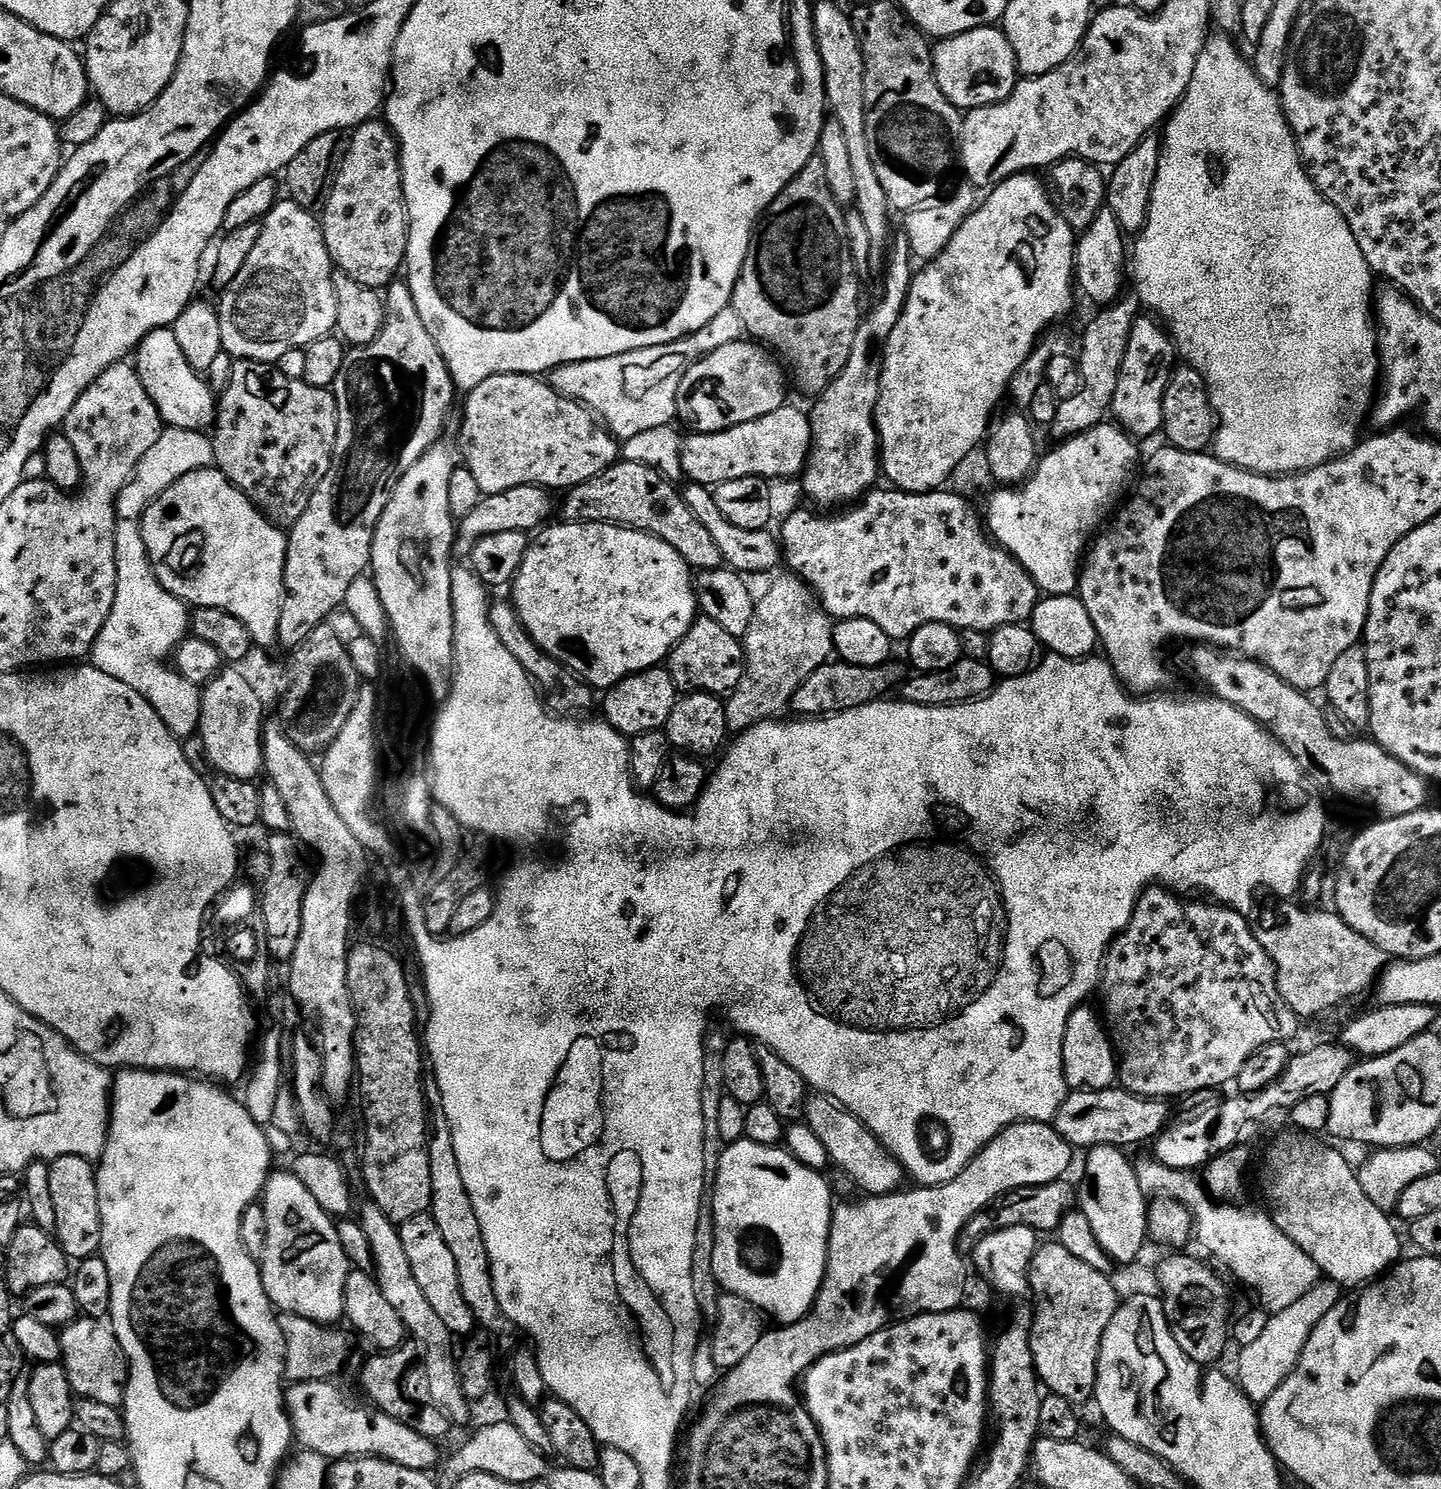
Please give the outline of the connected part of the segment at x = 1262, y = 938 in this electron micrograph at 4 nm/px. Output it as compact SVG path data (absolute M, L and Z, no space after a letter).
M1276 902L1273 908L1264 908L1257 920L1251 921L1250 927L1256 933L1262 950L1272 959L1276 967L1276 985L1284 1003L1301 1018L1320 1016L1355 996L1360 996L1364 988L1377 983L1378 977L1386 967L1386 957L1381 948L1374 946L1358 930L1350 930L1346 922L1335 911L1307 912L1304 908L1292 904L1296 902Z

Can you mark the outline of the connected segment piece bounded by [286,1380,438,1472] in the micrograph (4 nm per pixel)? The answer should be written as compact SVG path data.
M315 1380L292 1384L287 1389L286 1407L292 1435L303 1451L322 1454L330 1462L371 1456L410 1470L433 1471L438 1462L435 1441L422 1438L408 1424L400 1423L384 1412L352 1406L334 1385L332 1380Z

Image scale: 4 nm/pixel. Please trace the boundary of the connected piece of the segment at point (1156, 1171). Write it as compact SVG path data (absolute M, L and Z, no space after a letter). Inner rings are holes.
M1151 1155L1136 1158L1134 1162L1138 1186L1144 1197L1149 1200L1178 1201L1193 1216L1195 1239L1216 1260L1221 1260L1238 1279L1256 1295L1263 1311L1271 1314L1294 1306L1302 1294L1310 1294L1314 1286L1321 1283L1320 1268L1302 1251L1272 1220L1267 1211L1255 1212L1254 1209L1236 1208L1232 1202L1217 1202L1206 1194L1203 1181L1193 1172L1178 1171L1162 1166Z

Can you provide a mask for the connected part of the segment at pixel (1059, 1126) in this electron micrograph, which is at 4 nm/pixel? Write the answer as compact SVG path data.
M1119 1086L1072 1090L1058 1110L1054 1127L1073 1149L1114 1146L1128 1150L1131 1144L1155 1141L1169 1127L1168 1106L1163 1100L1145 1100L1143 1096L1135 1096Z

